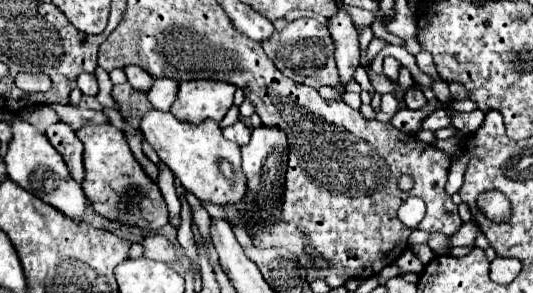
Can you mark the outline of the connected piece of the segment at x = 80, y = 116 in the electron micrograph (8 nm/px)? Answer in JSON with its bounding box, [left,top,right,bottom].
[47,104,109,130]

